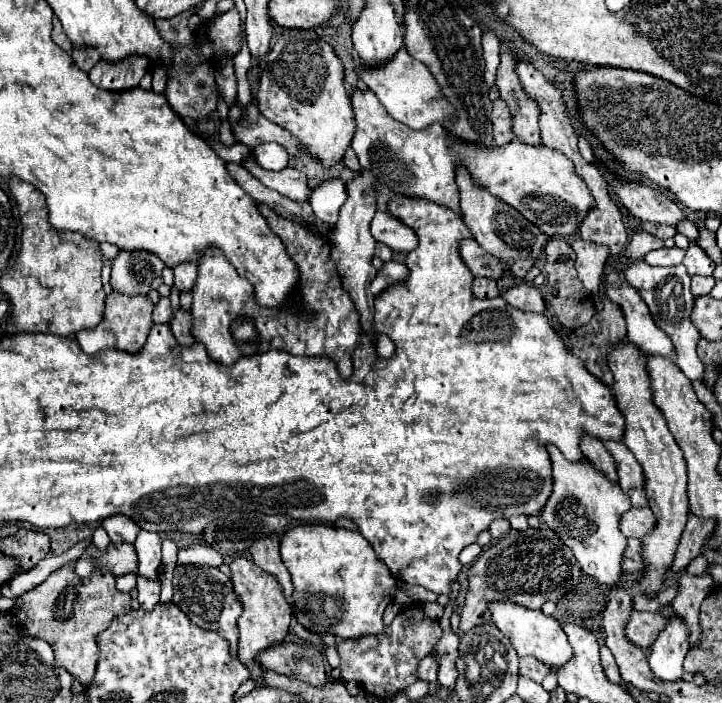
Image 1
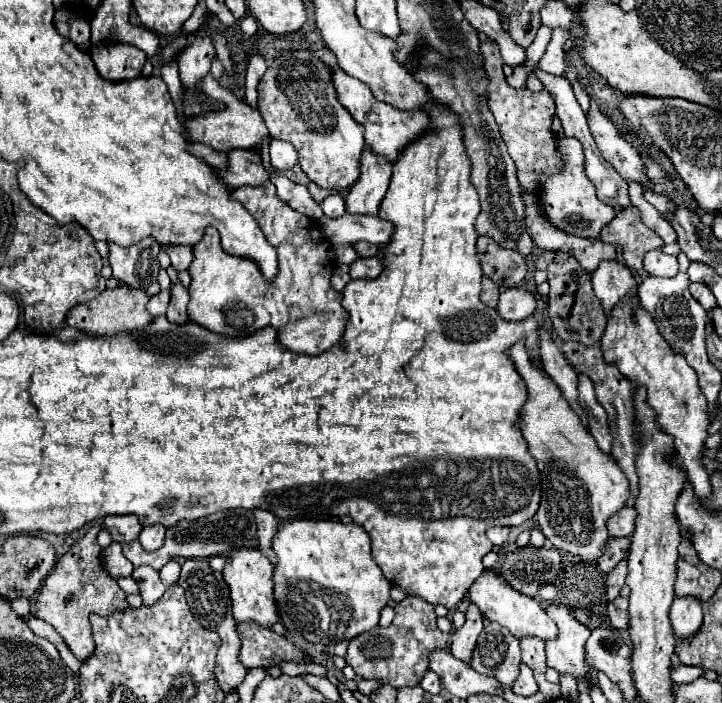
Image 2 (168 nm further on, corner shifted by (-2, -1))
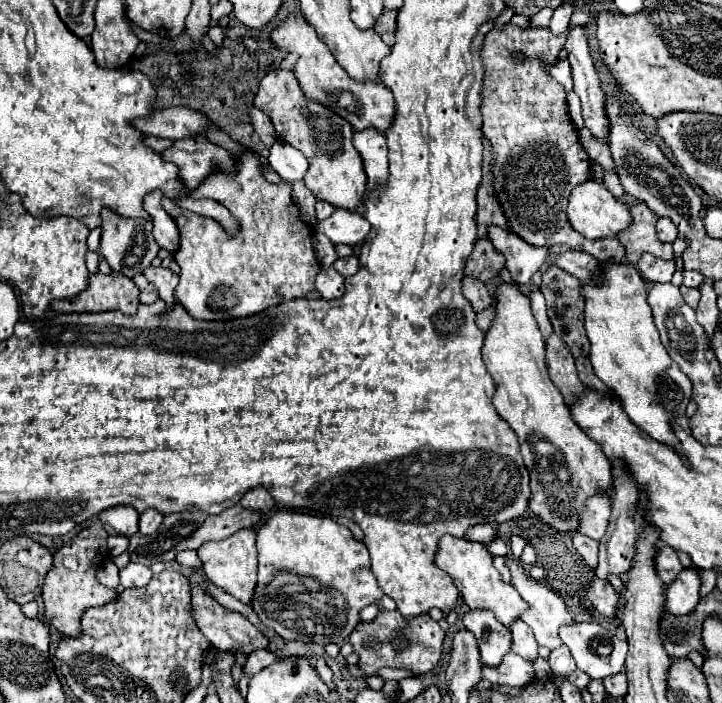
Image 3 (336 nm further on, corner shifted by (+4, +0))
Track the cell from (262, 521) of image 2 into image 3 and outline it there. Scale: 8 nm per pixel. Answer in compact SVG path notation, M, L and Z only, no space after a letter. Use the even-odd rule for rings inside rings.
M259 485L259 487L253 487L251 491L247 491L247 495L243 495L241 505L255 507L255 511L259 511L261 515L267 517L271 513L271 509L275 507L275 501L271 499L271 493L263 485Z

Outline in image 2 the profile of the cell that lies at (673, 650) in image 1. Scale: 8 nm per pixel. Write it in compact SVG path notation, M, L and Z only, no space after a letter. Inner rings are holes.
M675 598L671 610L669 610L669 620L675 632L675 640L691 640L701 624L703 624L703 614L701 614L701 600L695 598Z

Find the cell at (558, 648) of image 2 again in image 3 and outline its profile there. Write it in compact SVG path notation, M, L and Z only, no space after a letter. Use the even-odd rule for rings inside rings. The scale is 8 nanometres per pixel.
M507 559L507 567L511 571L511 583L515 585L515 589L519 591L519 595L523 597L523 601L529 605L527 611L521 615L521 619L533 629L535 633L535 639L539 645L545 645L547 649L555 649L561 645L561 639L557 635L559 627L565 625L565 623L573 623L573 617L569 615L565 603L559 599L559 595L555 591L551 591L547 585L539 583L539 581L533 581L527 573L525 573L525 567L521 565L519 559Z

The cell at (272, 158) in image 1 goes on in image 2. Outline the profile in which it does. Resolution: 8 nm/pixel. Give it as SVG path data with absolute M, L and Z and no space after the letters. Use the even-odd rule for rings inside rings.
M271 140L269 142L269 156L271 156L271 166L275 172L285 172L297 164L297 152L293 144L285 140Z

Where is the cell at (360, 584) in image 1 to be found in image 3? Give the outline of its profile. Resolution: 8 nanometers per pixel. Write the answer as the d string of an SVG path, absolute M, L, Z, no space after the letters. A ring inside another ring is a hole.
M279 509L267 517L267 521L257 529L257 587L251 599L251 607L259 615L261 623L273 629L283 639L301 639L327 645L331 641L341 641L349 637L355 625L361 621L359 611L381 599L383 591L371 573L371 559L367 547L353 537L353 533L329 517L315 517L307 513L293 513ZM313 575L315 587L307 589L305 579Z

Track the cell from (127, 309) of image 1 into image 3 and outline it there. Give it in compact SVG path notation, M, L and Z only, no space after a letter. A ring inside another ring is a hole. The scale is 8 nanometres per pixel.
M111 271L109 275L89 275L85 291L71 299L57 299L51 303L55 311L63 313L101 313L101 311L123 311L135 313L139 307L139 287L125 275Z

